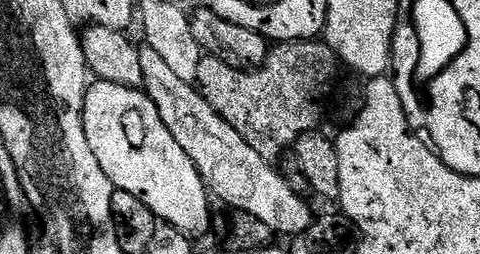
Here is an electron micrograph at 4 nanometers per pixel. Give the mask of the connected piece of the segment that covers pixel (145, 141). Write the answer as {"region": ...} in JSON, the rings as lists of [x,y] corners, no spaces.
{"region":[[[98,79],[87,86],[82,116],[88,145],[92,145],[92,153],[96,161],[100,161],[100,169],[104,169],[113,187],[142,201],[154,214],[155,220],[161,221],[165,226],[174,227],[191,237],[209,233],[212,199],[207,185],[200,177],[196,165],[192,165],[192,157],[180,149],[176,137],[168,133],[168,125],[160,121],[160,113],[154,102],[146,96],[145,90]]]}

